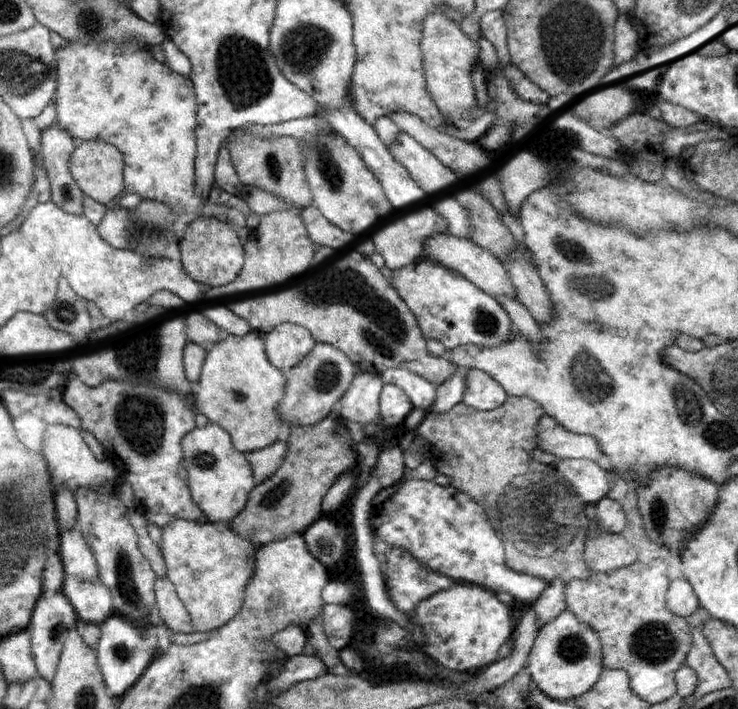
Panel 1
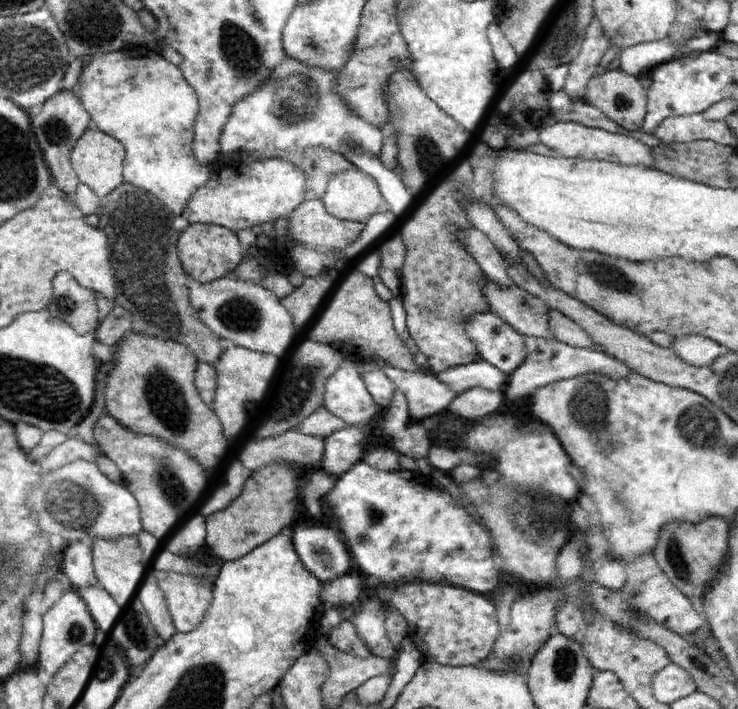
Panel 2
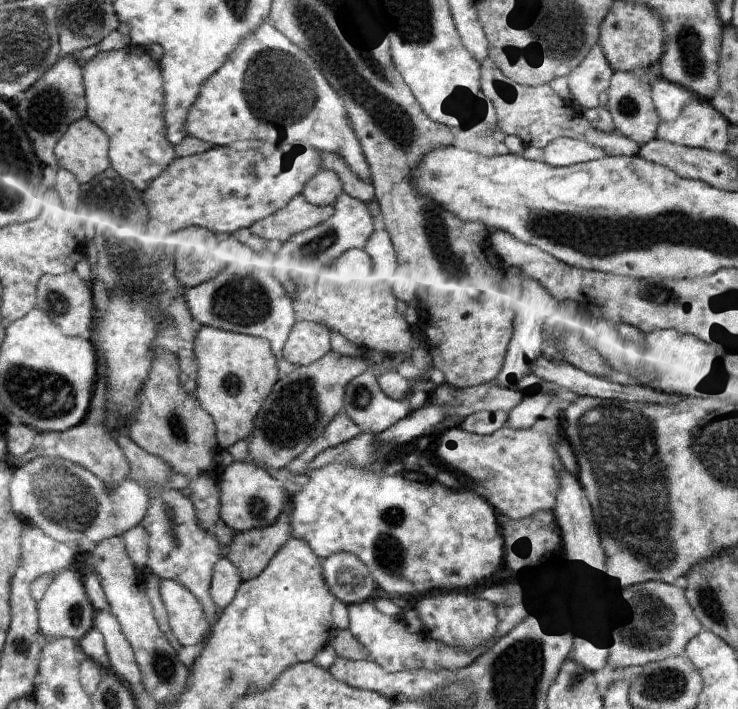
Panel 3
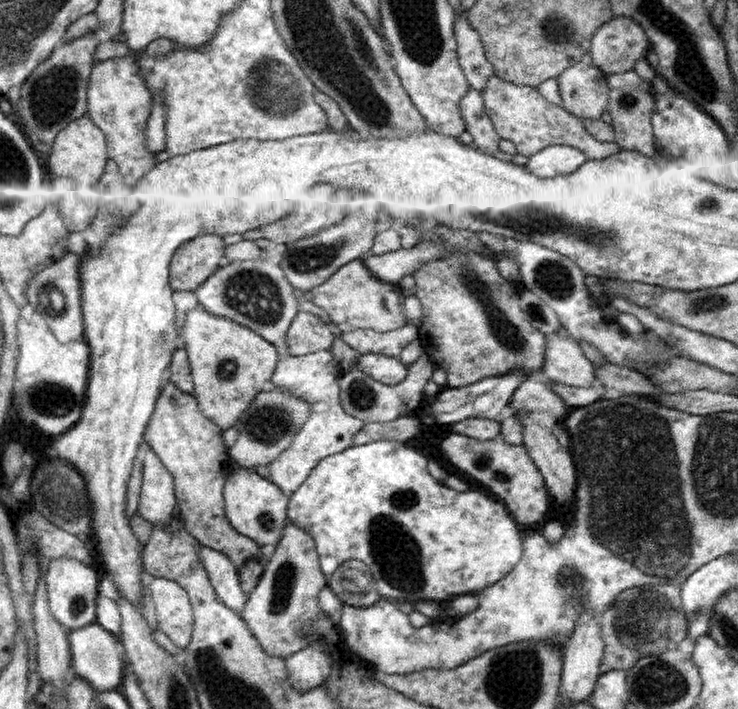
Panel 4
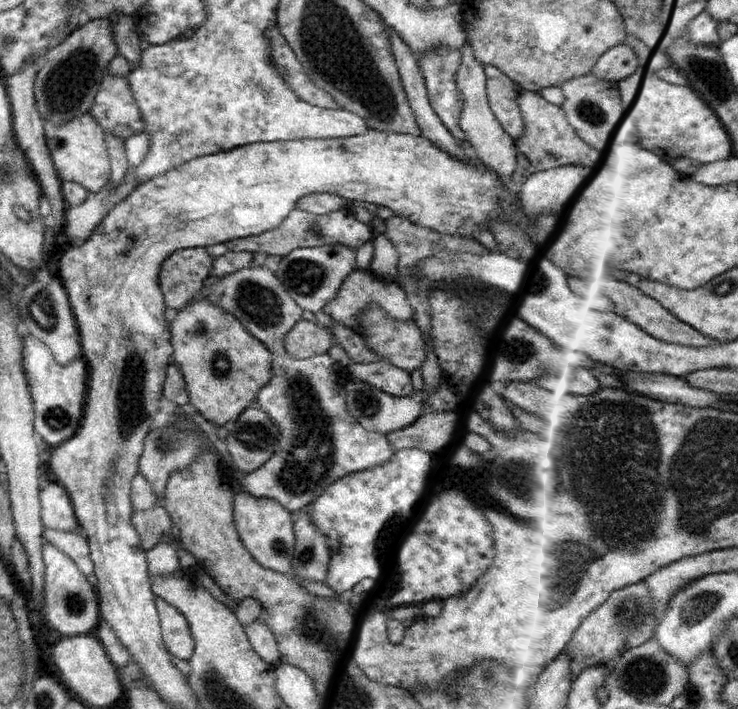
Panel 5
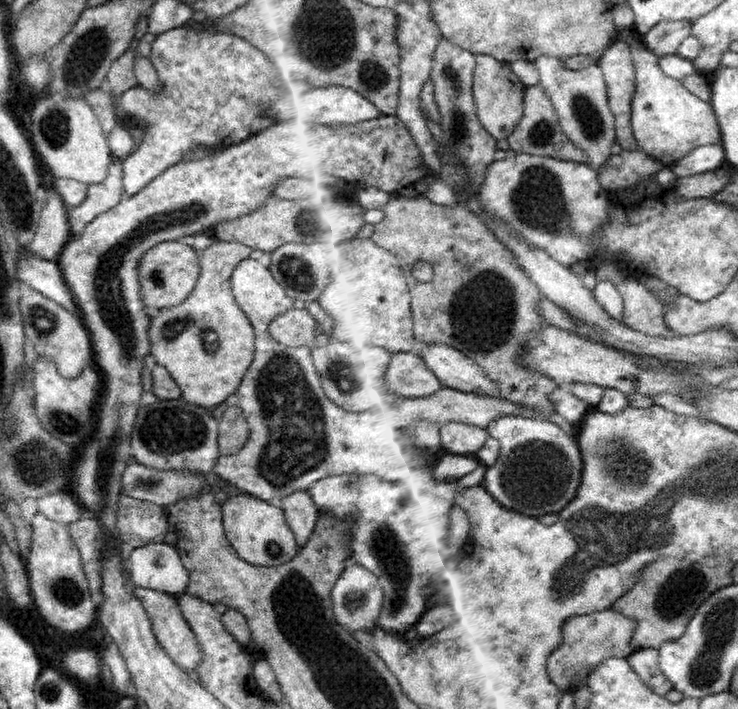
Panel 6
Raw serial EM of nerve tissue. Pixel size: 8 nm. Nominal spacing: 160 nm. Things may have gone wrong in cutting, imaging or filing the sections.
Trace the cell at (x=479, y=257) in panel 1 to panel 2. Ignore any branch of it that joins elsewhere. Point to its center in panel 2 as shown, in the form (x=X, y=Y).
(x=527, y=314)

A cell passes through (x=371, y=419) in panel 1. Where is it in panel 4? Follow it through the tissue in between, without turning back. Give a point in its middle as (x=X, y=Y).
(x=365, y=399)

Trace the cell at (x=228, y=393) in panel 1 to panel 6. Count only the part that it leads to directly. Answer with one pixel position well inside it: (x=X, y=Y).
(x=208, y=344)

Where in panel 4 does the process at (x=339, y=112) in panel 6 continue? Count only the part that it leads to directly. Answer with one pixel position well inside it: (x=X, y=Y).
(x=245, y=83)

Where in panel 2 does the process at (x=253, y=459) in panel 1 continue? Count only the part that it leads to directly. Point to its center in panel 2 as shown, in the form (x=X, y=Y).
(x=296, y=448)

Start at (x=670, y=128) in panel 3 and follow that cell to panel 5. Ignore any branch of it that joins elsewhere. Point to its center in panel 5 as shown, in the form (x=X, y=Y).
(x=676, y=122)

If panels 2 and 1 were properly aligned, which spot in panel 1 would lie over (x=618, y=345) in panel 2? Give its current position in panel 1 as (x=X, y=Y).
(x=620, y=339)

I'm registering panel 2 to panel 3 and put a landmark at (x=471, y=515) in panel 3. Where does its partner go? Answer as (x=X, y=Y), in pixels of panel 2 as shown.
(x=456, y=507)

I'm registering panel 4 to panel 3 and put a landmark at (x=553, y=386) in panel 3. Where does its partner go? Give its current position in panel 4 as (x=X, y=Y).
(x=554, y=384)

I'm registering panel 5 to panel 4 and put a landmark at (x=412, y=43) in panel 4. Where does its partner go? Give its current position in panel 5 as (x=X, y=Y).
(x=429, y=54)

